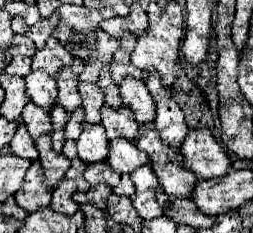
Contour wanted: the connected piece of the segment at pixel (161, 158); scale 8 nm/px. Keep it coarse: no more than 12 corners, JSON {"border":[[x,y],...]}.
{"border":[[153,126],[137,148],[147,152],[165,194],[191,198],[197,176],[183,168]]}

